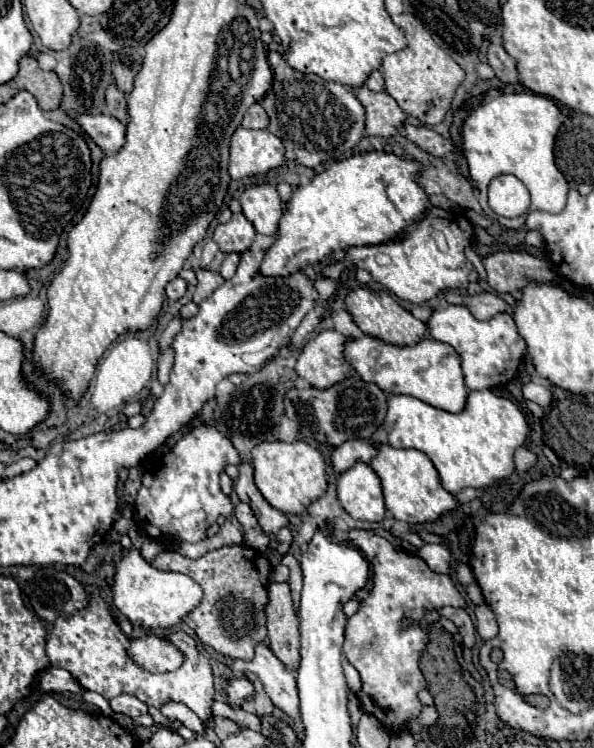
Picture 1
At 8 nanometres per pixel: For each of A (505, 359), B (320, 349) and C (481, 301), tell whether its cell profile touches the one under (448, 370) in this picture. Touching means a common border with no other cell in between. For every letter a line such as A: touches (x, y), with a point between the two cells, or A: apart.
A: touches (459, 360)
B: touches (345, 359)
C: apart

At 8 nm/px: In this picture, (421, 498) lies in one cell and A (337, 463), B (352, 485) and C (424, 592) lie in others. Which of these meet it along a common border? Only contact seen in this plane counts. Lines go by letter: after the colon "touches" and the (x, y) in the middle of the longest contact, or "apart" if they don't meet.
A: touches (375, 453)
B: touches (381, 487)
C: apart

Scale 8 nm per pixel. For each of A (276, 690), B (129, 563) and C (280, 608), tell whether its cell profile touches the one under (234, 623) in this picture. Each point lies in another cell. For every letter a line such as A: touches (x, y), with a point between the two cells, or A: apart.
A: touches (253, 652)
B: touches (193, 580)
C: touches (264, 612)

